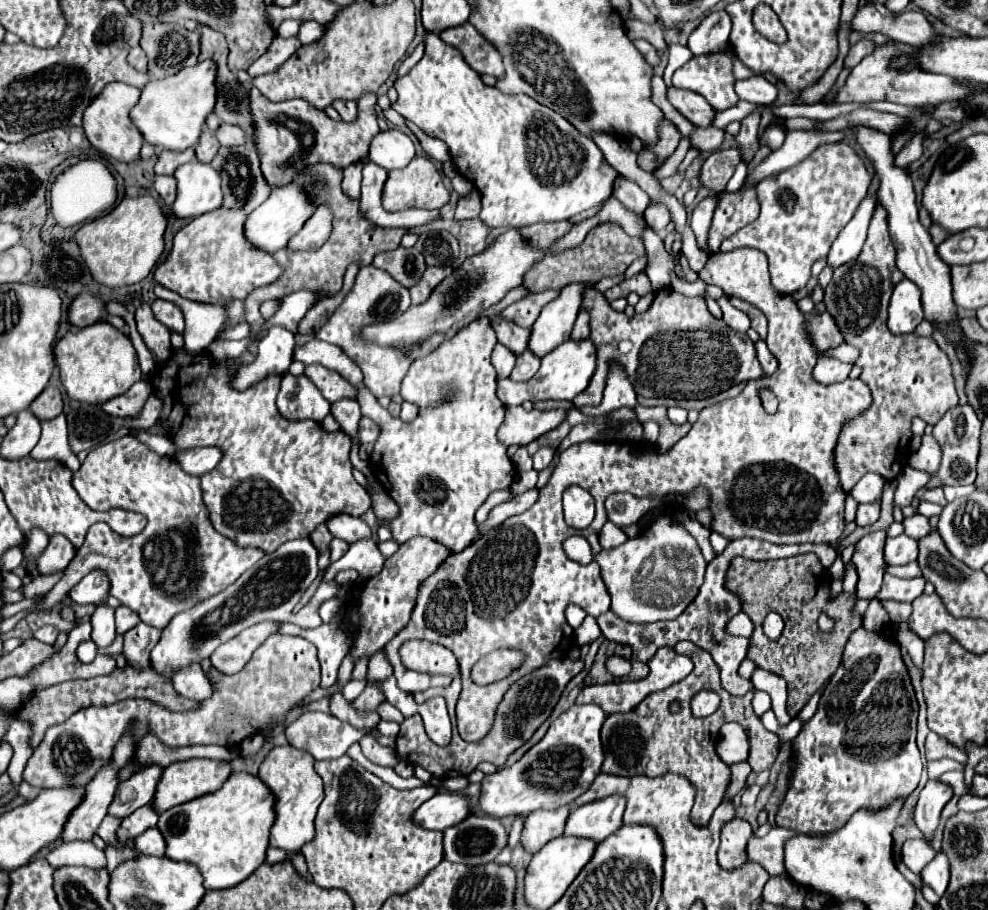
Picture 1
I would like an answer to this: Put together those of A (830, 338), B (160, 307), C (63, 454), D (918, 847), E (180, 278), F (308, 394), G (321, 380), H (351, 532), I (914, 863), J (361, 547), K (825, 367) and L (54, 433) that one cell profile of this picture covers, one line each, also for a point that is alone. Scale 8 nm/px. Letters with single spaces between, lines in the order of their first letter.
A
B
C L
D I
E
F
G
H
J
K

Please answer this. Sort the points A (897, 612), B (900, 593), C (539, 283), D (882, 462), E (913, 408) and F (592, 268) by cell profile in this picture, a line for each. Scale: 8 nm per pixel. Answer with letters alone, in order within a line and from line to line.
A
B
C F
D E

